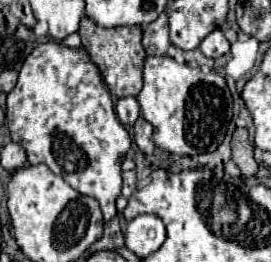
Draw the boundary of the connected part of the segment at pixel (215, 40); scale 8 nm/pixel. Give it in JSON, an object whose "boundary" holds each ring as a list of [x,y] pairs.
{"boundary":[[[215,29],[211,31],[199,45],[199,51],[205,55],[205,57],[221,57],[229,51],[229,41],[225,39],[223,31],[221,29]]]}

